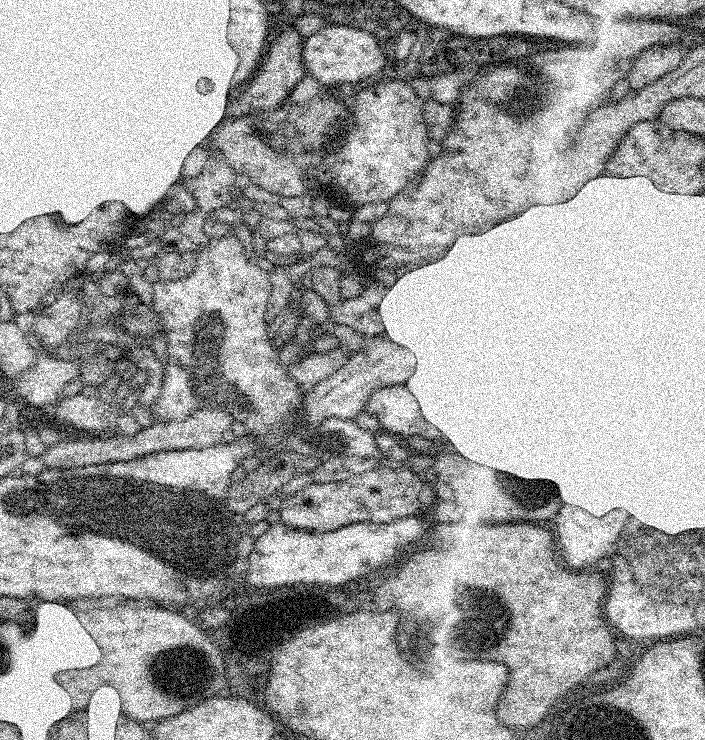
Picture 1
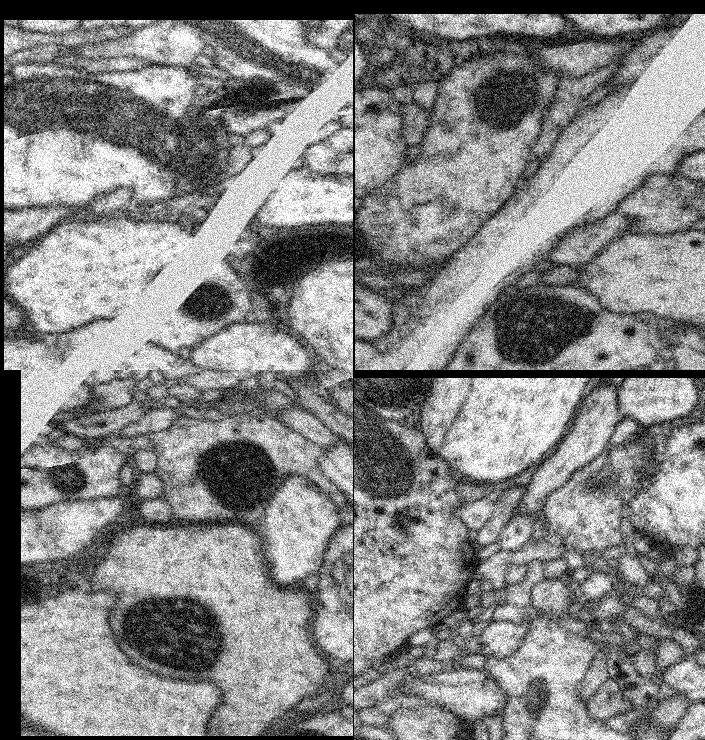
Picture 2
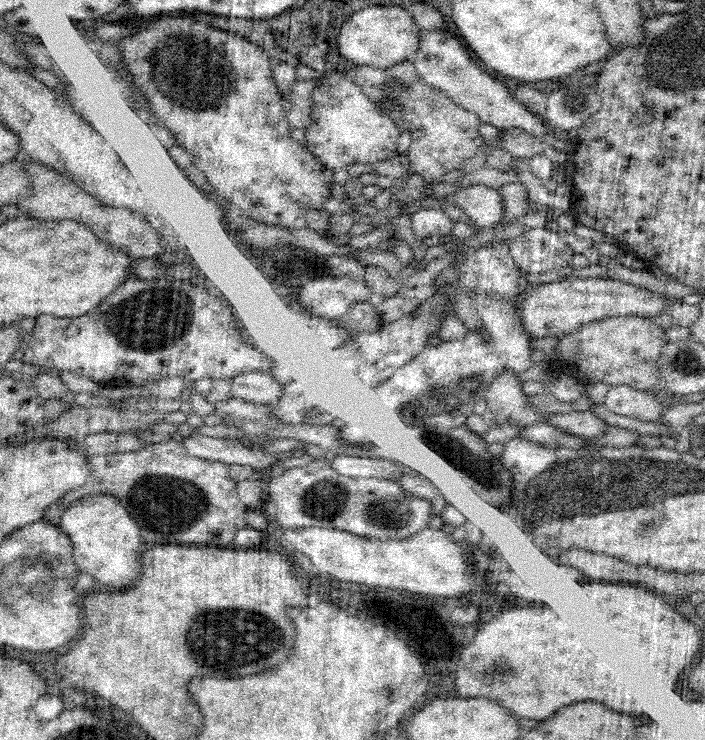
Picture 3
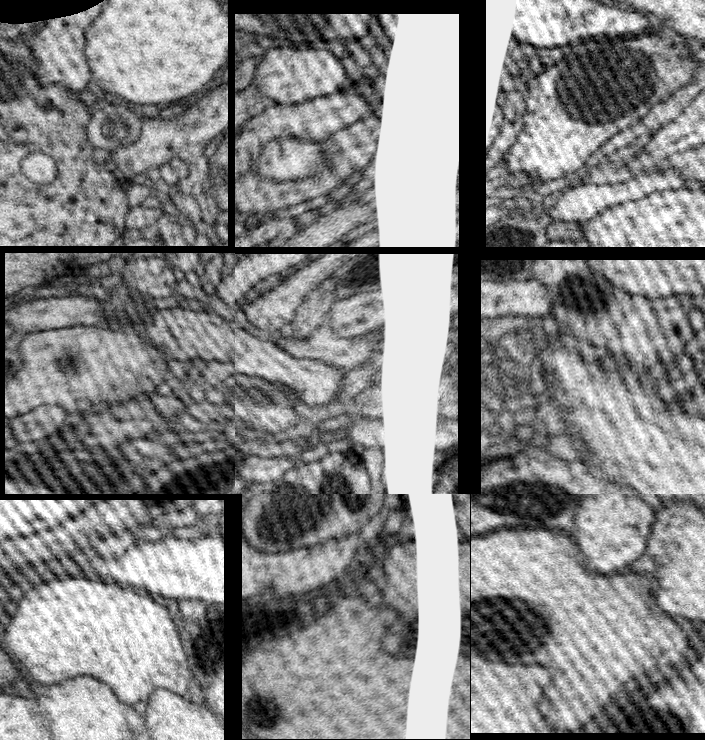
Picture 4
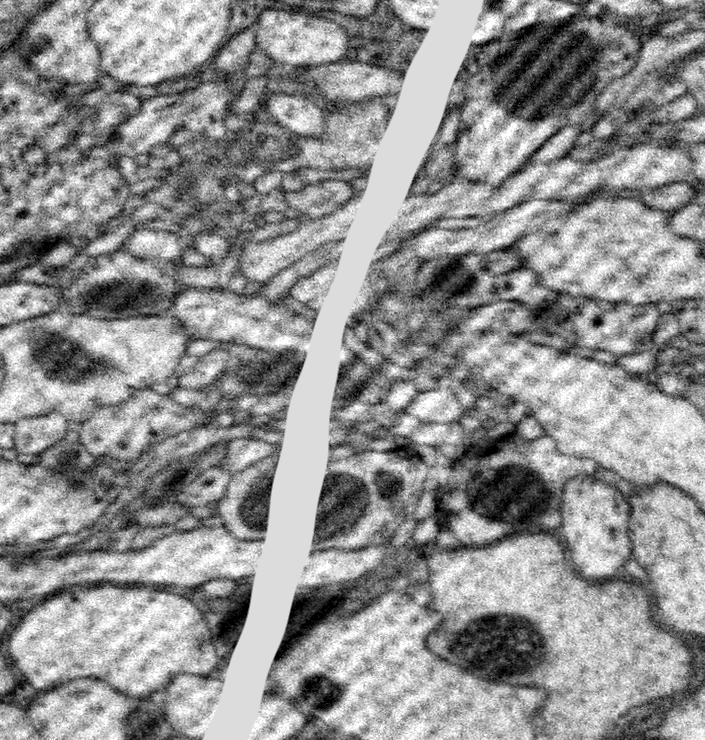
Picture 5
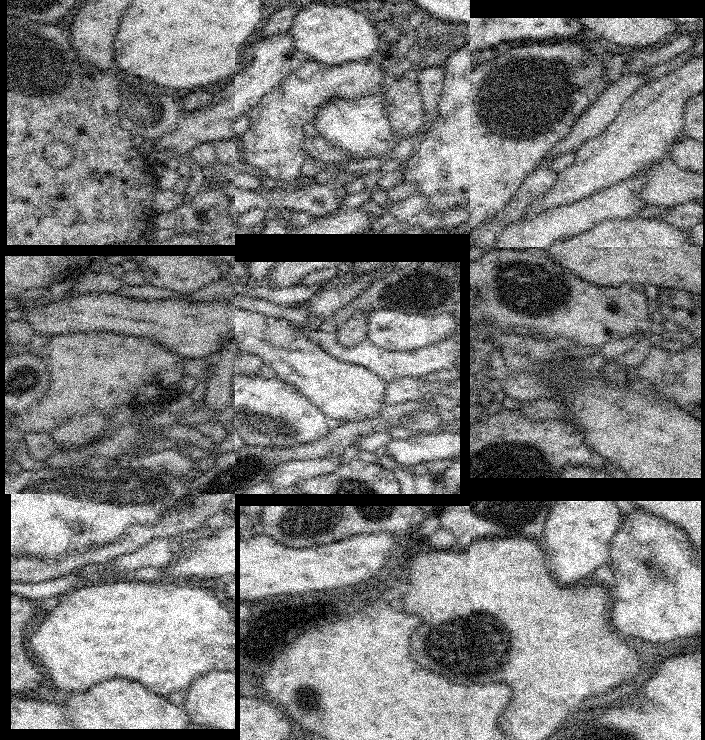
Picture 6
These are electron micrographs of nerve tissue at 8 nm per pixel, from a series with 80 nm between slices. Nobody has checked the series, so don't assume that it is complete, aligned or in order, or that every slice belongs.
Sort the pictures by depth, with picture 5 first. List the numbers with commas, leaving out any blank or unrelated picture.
5, 4, 6, 3, 2, 1

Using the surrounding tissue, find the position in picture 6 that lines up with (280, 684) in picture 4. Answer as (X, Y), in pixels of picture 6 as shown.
(326, 672)

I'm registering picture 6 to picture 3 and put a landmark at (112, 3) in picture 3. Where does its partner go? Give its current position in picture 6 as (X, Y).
(601, 30)

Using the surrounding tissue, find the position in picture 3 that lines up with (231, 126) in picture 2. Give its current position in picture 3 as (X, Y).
(486, 491)

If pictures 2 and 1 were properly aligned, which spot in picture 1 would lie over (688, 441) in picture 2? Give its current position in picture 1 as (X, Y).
(375, 105)

